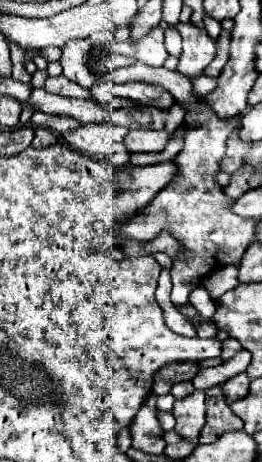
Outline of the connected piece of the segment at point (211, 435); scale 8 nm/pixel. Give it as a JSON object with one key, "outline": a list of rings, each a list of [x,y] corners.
{"outline":[[[222,387],[206,389],[206,425],[200,435],[200,443],[216,441],[224,431],[242,429],[242,421],[232,413]]]}

